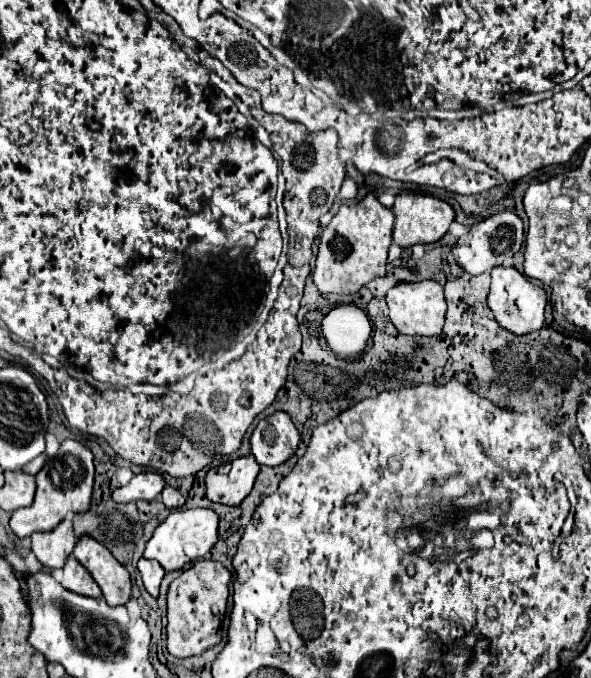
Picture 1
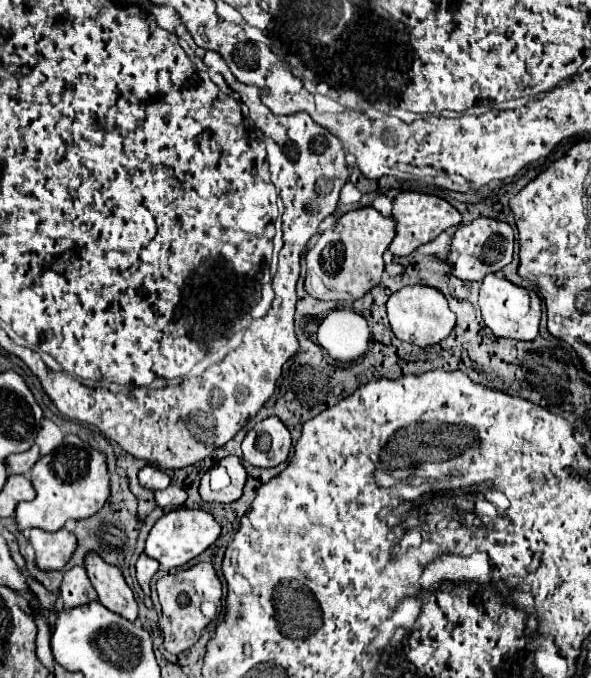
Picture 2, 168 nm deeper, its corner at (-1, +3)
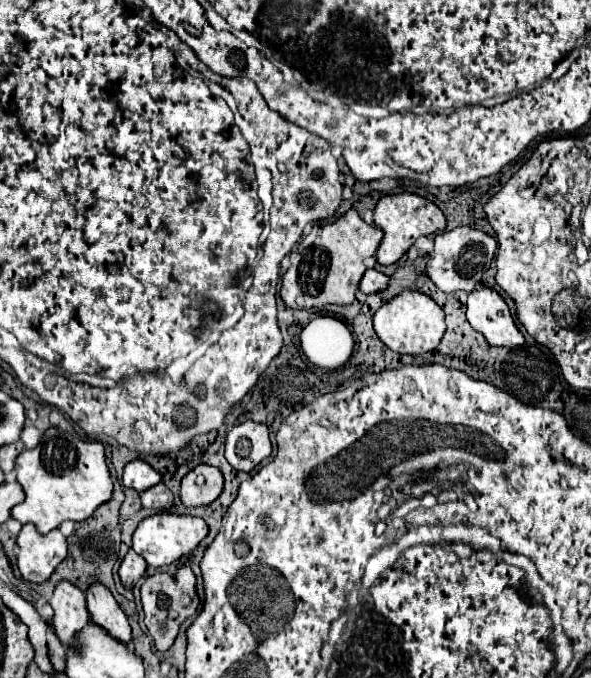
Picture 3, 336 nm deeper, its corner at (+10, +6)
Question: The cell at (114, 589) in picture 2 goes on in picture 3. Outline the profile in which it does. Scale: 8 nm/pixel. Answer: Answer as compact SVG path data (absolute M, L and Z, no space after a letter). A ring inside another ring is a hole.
M93 584L87 592L87 608L91 614L91 622L97 626L103 626L103 630L117 638L119 642L129 644L131 642L131 626L127 622L125 612L115 602L113 594L103 584Z

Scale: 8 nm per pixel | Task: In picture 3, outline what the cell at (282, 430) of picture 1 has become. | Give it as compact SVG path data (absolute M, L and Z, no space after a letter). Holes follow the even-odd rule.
M247 420L229 430L225 440L225 458L235 470L251 472L269 456L271 440L265 424L255 424Z

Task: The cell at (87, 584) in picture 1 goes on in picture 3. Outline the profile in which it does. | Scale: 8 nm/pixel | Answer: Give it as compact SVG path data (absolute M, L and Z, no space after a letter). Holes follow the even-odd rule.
M59 582L51 606L55 610L53 616L53 630L57 638L67 646L67 648L77 648L77 632L81 632L89 624L89 612L87 612L87 602L85 594L69 584L69 582Z

